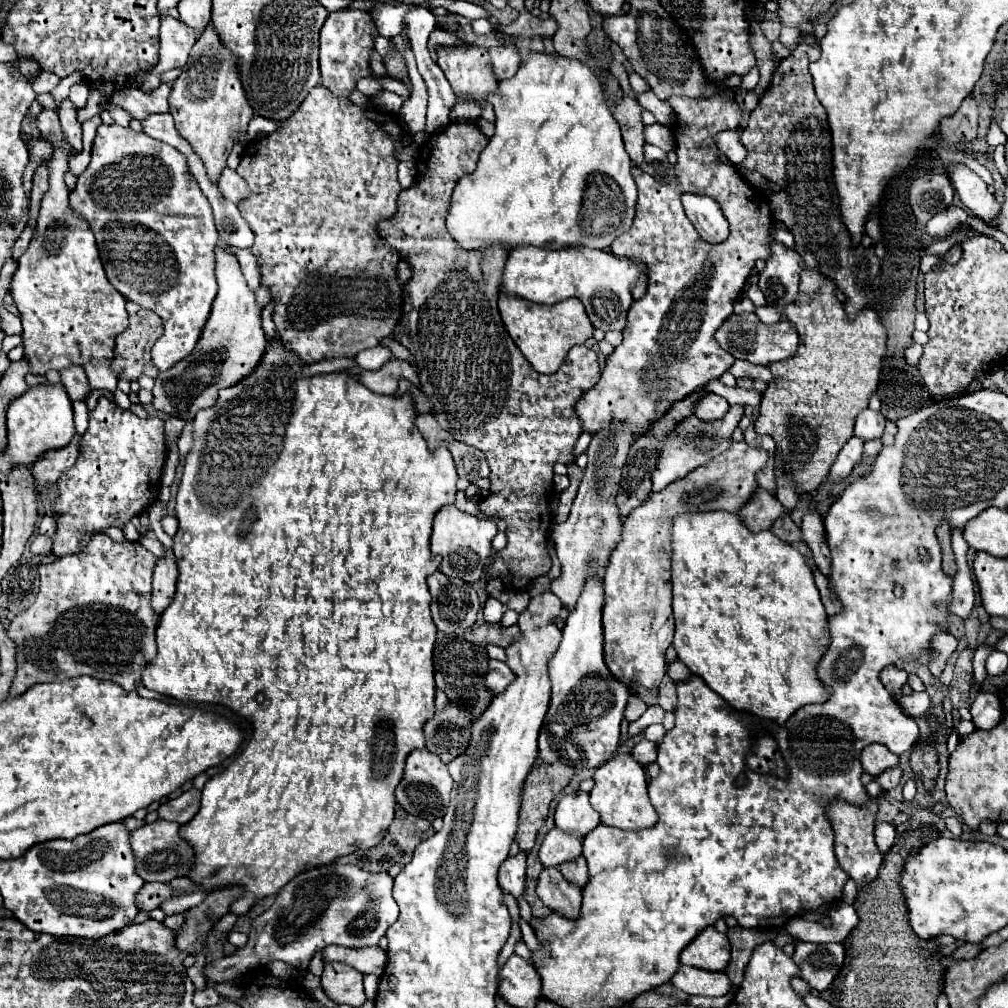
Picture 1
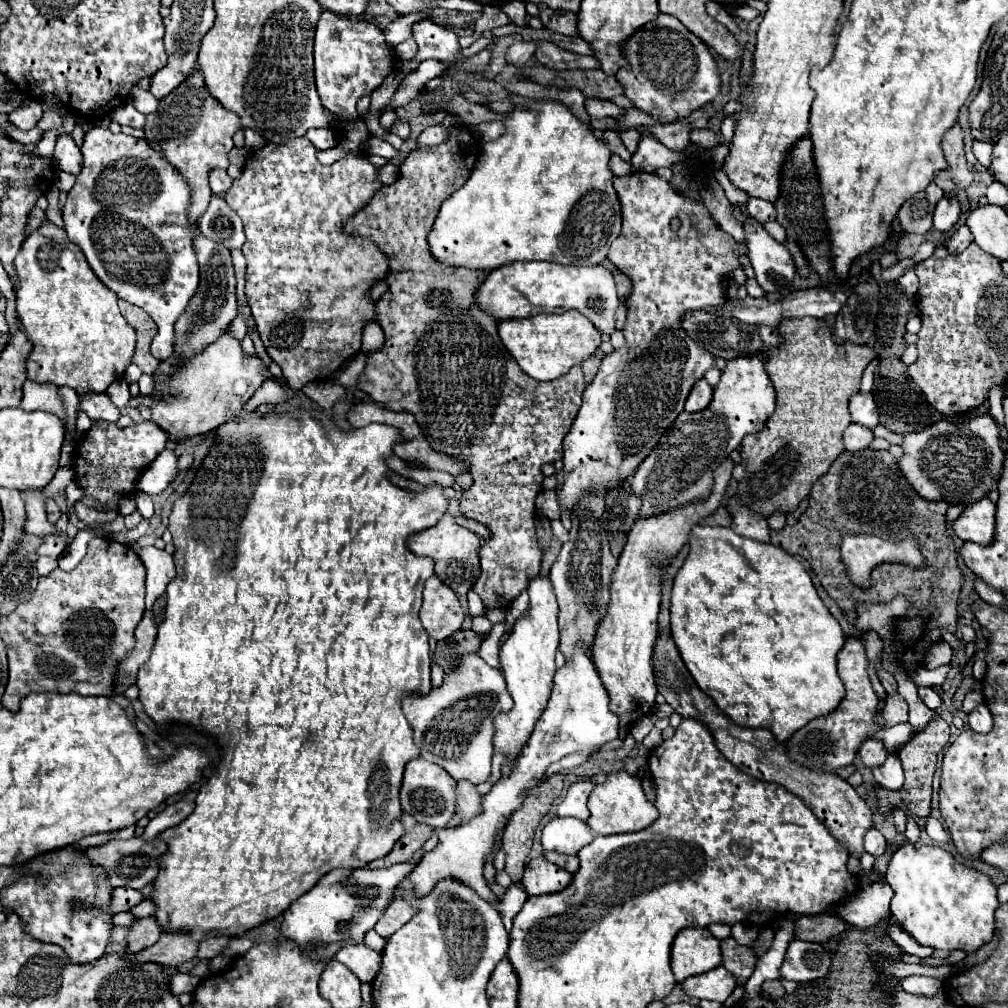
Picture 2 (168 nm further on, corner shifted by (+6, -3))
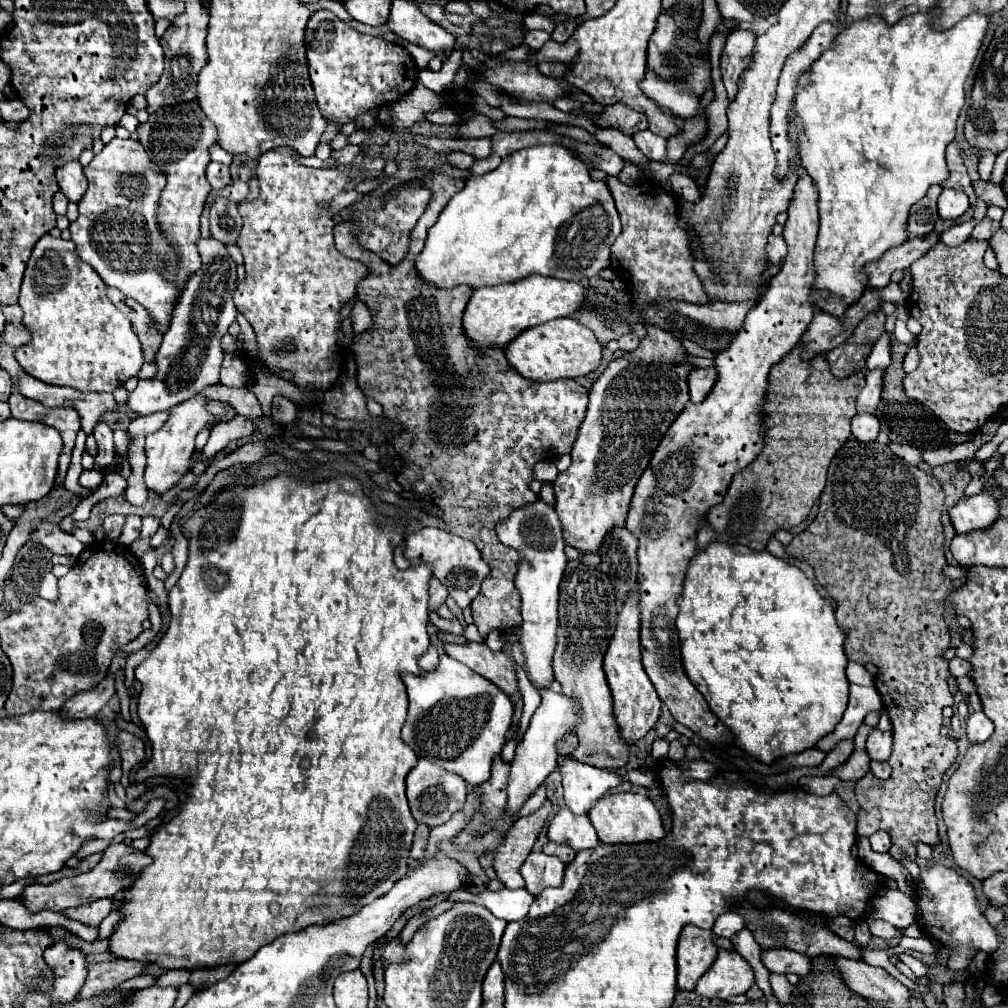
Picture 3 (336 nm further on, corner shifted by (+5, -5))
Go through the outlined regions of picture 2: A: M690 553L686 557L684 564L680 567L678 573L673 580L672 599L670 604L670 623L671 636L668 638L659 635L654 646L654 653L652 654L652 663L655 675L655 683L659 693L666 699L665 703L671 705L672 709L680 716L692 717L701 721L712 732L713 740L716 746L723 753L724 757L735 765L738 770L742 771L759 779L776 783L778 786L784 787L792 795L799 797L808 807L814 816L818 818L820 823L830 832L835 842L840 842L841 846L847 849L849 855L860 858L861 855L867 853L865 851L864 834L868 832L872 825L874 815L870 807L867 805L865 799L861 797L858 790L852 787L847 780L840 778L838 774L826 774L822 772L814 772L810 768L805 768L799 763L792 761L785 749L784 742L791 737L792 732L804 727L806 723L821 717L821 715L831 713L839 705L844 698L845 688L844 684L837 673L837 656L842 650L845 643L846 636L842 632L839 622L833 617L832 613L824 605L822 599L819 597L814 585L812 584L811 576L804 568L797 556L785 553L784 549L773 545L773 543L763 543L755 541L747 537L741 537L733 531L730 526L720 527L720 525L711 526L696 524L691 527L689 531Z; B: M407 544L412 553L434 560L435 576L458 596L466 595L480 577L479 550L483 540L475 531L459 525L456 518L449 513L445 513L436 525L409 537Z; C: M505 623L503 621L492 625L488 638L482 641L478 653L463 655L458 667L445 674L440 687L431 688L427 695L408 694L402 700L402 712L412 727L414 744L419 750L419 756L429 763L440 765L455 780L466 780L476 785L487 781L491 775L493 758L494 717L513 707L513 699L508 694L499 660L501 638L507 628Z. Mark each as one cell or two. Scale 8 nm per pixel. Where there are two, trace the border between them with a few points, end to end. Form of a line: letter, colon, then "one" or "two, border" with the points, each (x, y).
A: two, border (670, 636), (681, 661), (697, 686), (725, 714), (742, 726), (767, 728), (783, 743)
B: one
C: two, border (477, 654), (491, 666), (495, 666), (501, 671)

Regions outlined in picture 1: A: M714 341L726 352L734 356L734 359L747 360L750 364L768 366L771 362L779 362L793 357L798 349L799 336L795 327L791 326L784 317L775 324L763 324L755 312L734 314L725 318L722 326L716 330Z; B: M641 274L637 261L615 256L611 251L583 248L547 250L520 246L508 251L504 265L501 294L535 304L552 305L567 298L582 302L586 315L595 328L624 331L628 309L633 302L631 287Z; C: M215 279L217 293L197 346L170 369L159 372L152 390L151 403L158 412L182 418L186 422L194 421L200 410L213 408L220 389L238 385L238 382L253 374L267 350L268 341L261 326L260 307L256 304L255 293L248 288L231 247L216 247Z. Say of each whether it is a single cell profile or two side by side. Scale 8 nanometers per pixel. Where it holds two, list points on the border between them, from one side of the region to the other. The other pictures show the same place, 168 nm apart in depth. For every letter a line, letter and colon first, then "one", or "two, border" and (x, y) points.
A: one
B: one
C: one

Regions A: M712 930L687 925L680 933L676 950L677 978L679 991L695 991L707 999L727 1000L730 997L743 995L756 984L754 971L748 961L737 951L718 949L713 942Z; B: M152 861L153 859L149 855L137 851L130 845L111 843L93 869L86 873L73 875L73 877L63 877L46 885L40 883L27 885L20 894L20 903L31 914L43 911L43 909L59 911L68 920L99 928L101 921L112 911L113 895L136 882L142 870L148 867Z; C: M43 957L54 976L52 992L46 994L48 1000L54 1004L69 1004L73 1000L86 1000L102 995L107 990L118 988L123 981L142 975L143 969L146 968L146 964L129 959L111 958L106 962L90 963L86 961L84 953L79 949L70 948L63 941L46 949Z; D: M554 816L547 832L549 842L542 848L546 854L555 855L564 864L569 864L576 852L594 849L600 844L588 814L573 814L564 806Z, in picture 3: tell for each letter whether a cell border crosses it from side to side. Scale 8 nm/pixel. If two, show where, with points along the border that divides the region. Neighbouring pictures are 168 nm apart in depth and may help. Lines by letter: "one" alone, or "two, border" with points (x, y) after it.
A: two, border (718, 949), (716, 957), (697, 980), (694, 989)
B: two, border (111, 898), (98, 898), (80, 906), (70, 907), (62, 912)
C: two, border (86, 961), (87, 973), (83, 984), (76, 994), (78, 999)
D: two, border (549, 841), (564, 842), (575, 852)

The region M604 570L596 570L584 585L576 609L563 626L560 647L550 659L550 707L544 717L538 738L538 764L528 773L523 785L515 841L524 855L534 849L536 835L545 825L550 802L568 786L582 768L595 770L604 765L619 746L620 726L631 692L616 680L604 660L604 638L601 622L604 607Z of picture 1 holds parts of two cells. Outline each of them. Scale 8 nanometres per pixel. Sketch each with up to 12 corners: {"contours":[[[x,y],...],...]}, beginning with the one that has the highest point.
{"contours":[[[604,570],[550,659],[538,763],[580,773],[619,746],[631,692],[604,660]],[[538,763],[523,785],[515,841],[534,849],[550,802],[577,773]]]}

